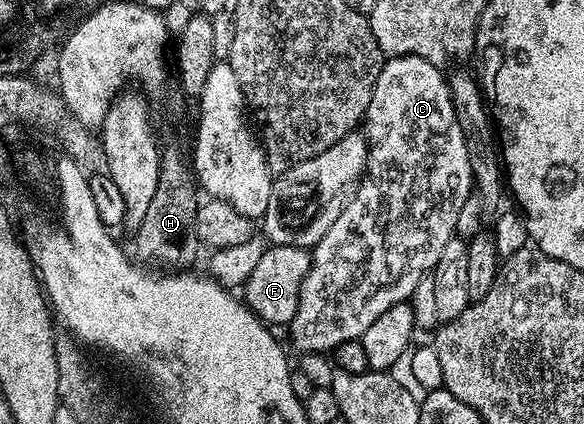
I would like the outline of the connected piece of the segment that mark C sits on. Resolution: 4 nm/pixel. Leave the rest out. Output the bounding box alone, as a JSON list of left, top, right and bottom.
[289,55,473,353]

